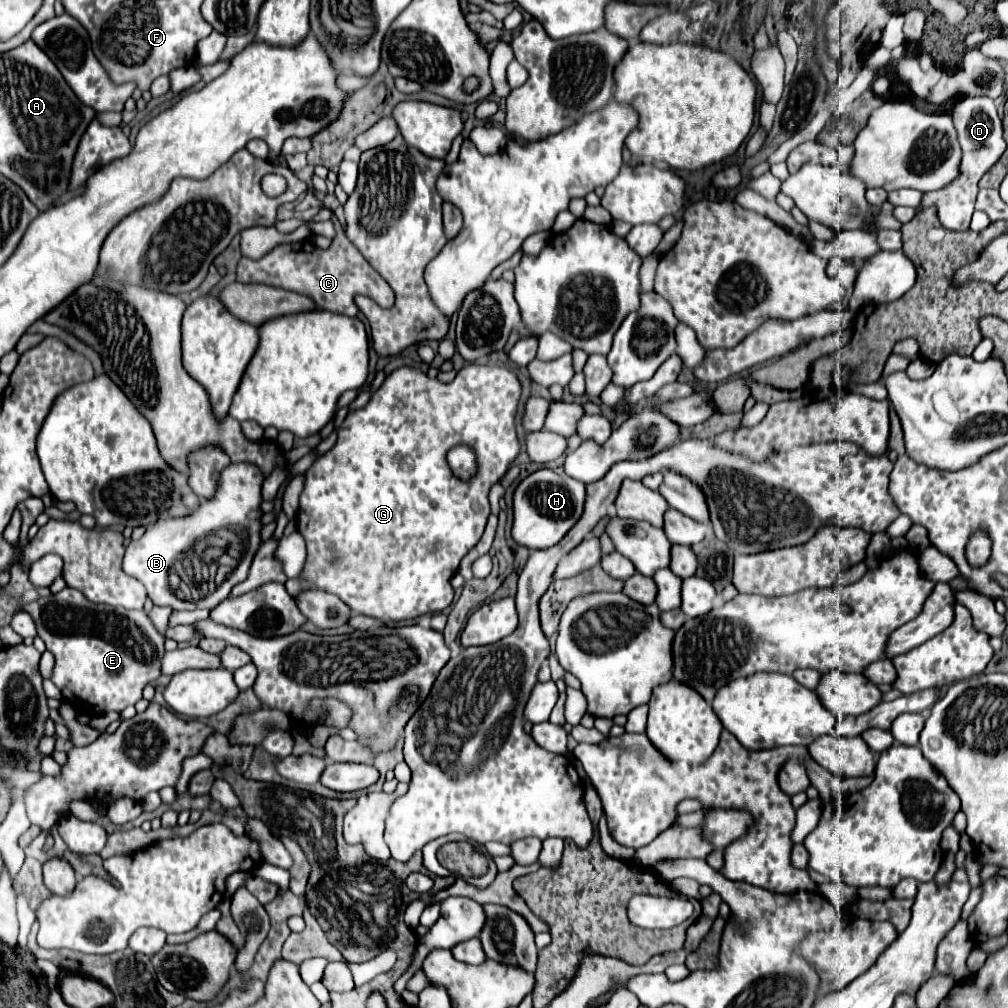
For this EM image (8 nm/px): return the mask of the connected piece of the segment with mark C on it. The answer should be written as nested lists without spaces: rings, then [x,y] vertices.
[[[331,216],[331,222],[335,226],[335,236],[331,240],[331,246],[327,250],[317,248],[313,242],[303,240],[295,244],[279,244],[271,252],[267,252],[259,260],[249,260],[241,258],[237,264],[237,280],[239,282],[255,282],[255,284],[267,284],[275,288],[285,288],[303,296],[311,296],[317,308],[331,310],[337,314],[345,316],[355,316],[357,306],[353,298],[357,294],[369,296],[375,300],[381,308],[391,308],[393,306],[393,290],[387,286],[387,282],[363,260],[359,250],[347,240],[341,222],[337,216]]]

